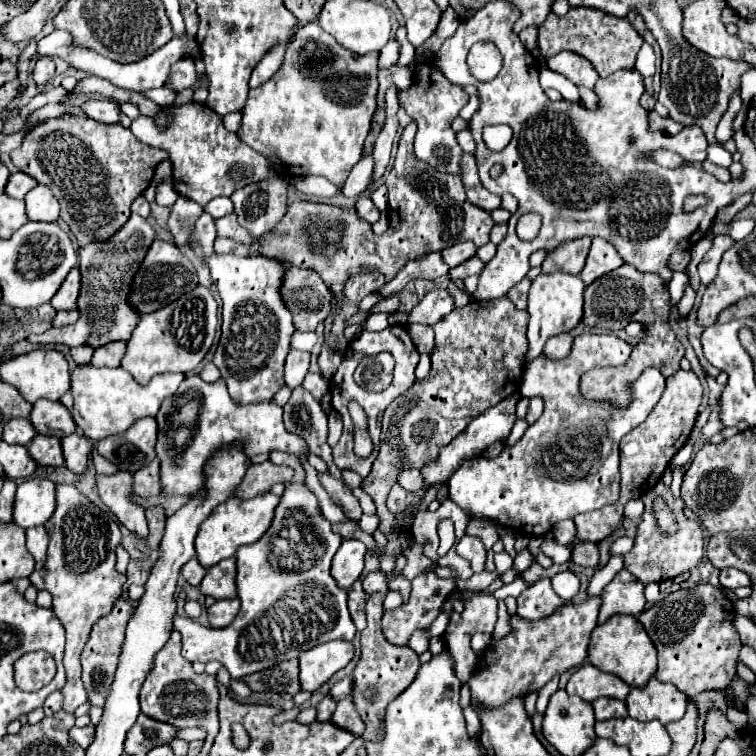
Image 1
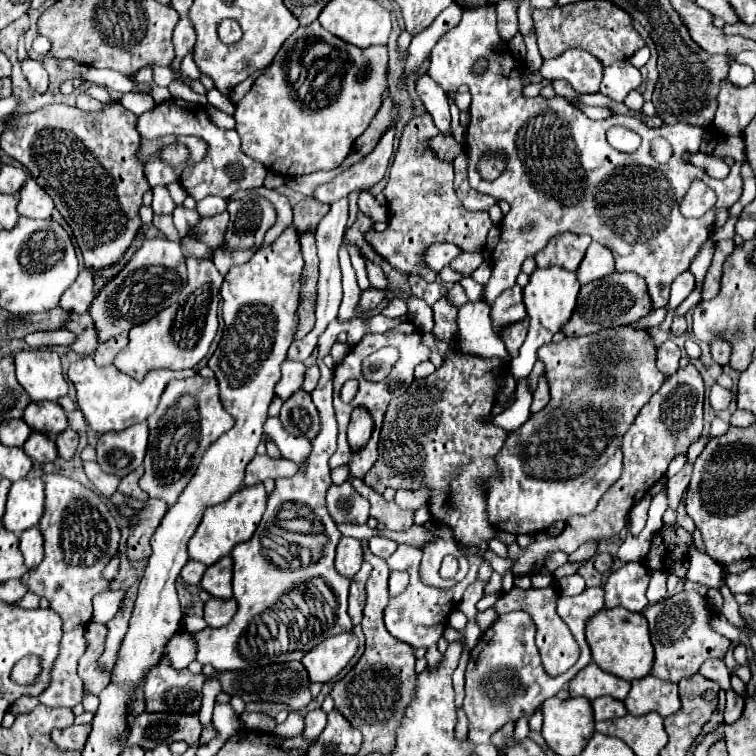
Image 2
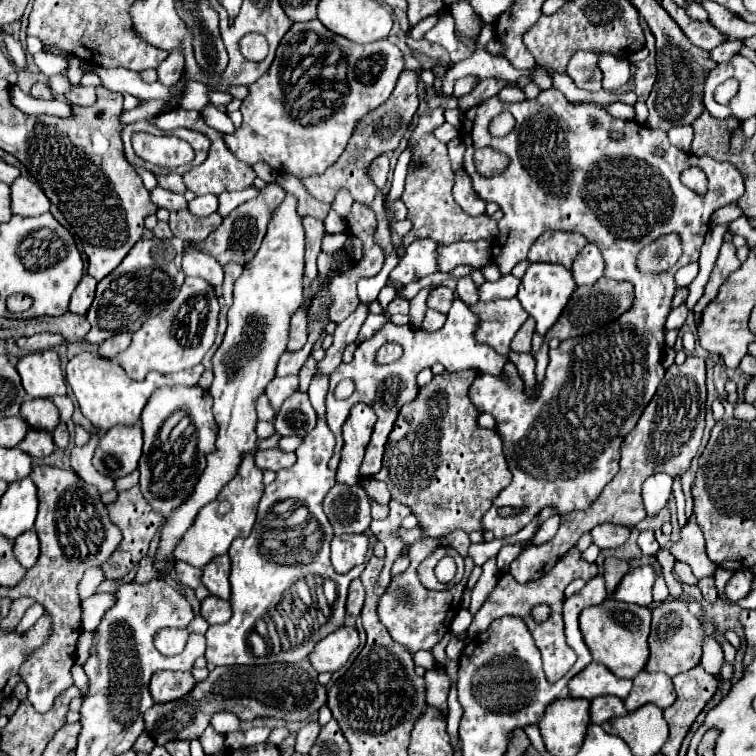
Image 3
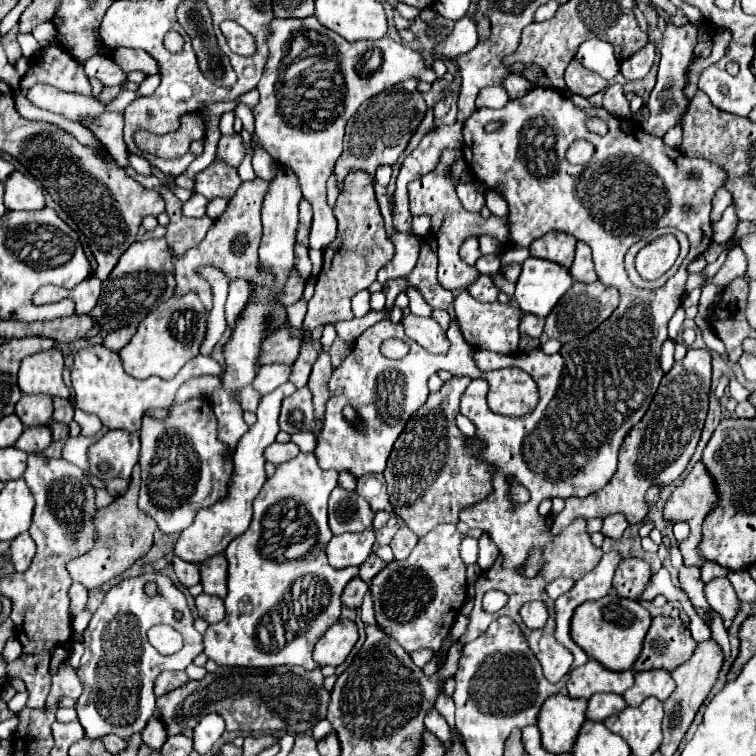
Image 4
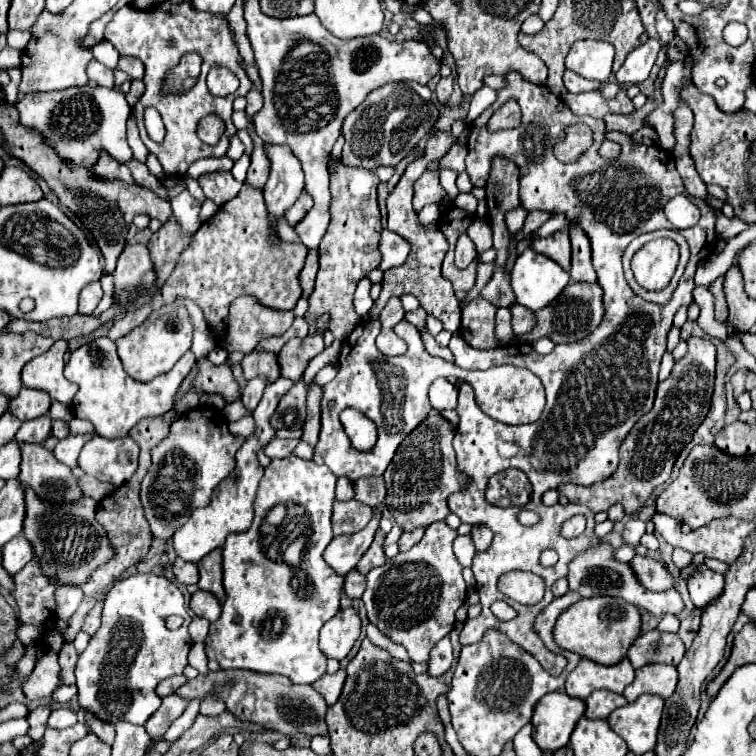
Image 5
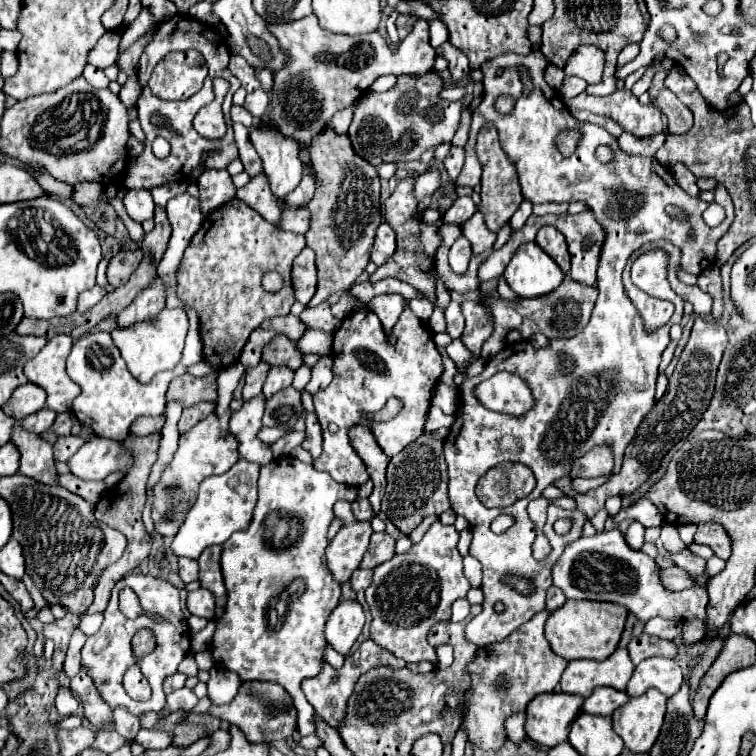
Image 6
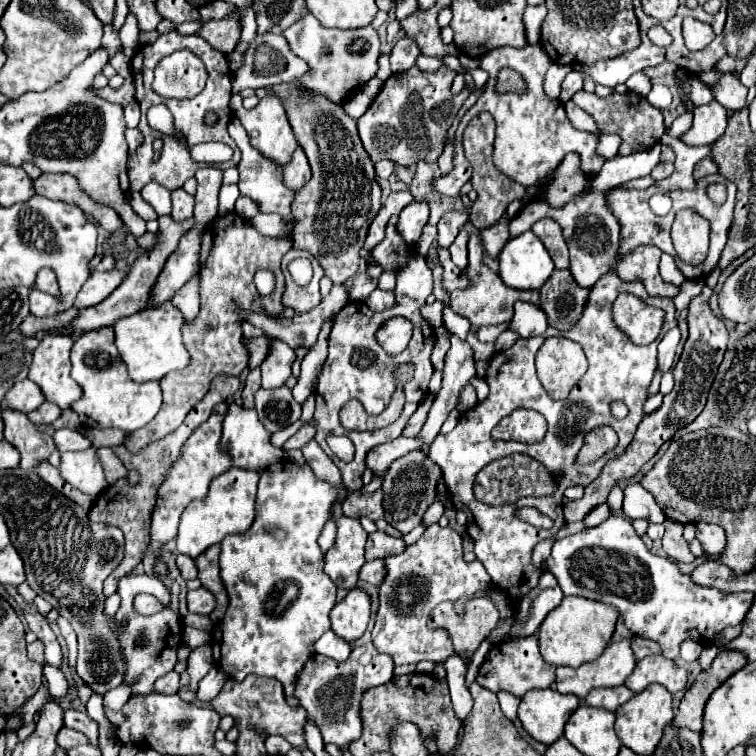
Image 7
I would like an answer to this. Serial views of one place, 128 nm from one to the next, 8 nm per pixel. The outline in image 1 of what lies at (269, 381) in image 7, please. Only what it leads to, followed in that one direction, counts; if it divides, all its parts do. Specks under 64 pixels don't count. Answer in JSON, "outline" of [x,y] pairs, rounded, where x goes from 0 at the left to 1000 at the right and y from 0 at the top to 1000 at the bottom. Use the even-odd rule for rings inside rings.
{"outline":[[[394,463],[381,466],[378,484],[376,484],[376,503],[384,516],[399,508],[407,492],[407,481],[410,481],[410,466],[394,466]],[[347,651],[347,653],[336,656],[333,661],[317,661],[317,659],[307,656],[296,667],[286,669],[286,675],[280,675],[278,683],[265,693],[265,701],[262,701],[262,709],[259,709],[262,743],[270,751],[278,751],[296,738],[310,735],[315,722],[339,717],[347,709],[347,704],[352,704],[352,698],[357,696],[368,661],[370,661],[370,656],[362,656],[357,651]]]}

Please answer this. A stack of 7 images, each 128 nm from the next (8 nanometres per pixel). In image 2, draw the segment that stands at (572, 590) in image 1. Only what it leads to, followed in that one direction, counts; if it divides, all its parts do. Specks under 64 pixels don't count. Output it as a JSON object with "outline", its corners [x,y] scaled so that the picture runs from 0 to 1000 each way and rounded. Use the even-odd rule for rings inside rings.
{"outline":[[[757,759],[757,762],[749,762],[749,765],[738,765],[735,775],[741,780],[741,788],[762,788],[775,778],[775,770],[767,759]]]}

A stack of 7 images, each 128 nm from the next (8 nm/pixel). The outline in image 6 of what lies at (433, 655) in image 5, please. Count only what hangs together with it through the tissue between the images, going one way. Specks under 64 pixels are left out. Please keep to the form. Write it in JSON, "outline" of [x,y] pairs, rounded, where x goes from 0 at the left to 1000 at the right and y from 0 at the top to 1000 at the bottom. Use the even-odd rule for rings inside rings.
{"outline":[[[587,852],[587,854],[579,854],[577,857],[579,862],[579,880],[581,884],[591,884],[597,881],[601,874],[599,856],[595,852]]]}

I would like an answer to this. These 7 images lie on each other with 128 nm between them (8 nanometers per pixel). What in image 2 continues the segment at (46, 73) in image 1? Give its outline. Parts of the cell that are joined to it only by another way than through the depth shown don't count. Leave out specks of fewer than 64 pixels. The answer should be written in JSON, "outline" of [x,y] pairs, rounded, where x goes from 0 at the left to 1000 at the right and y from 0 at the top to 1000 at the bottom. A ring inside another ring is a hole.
{"outline":[[[37,74],[37,77],[26,79],[26,90],[29,90],[29,98],[34,101],[42,119],[48,119],[53,124],[58,124],[63,119],[63,98],[48,79],[42,79]]]}

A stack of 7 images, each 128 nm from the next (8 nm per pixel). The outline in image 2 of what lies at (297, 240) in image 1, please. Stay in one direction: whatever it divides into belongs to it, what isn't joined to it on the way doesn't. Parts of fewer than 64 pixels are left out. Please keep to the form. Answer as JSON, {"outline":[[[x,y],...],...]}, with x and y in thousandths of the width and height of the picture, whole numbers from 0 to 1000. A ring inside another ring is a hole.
{"outline":[[[569,151],[550,153],[537,164],[516,222],[516,238],[508,249],[508,254],[524,254],[524,270],[516,270],[516,299],[508,307],[489,304],[484,310],[484,317],[505,341],[542,362],[561,362],[556,339],[571,320],[595,320],[611,325],[614,333],[630,333],[640,328],[643,312],[653,299],[646,280],[619,280],[603,262],[598,249],[598,214],[582,212],[571,196],[566,196],[566,185],[577,177],[582,177],[582,172]],[[402,262],[399,267],[394,267],[389,272],[389,299],[394,310],[405,307],[410,299],[421,299],[421,294],[431,286],[434,278],[437,278],[434,270],[426,270],[415,262]]]}

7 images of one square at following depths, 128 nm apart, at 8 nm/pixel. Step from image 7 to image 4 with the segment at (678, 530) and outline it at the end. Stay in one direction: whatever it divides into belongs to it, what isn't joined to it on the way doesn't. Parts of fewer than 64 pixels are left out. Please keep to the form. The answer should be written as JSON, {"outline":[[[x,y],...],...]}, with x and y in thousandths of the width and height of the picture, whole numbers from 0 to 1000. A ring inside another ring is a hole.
{"outline":[[[944,765],[931,772],[931,786],[934,786],[937,799],[955,815],[958,828],[966,831],[966,823],[971,820],[971,815],[979,804],[979,794],[976,794],[968,772],[960,765]]]}

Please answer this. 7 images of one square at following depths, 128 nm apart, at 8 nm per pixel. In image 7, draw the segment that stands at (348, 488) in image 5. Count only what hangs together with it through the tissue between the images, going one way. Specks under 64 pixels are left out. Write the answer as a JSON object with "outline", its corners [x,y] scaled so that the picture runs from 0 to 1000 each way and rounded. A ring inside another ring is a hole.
{"outline":[[[526,579],[526,582],[519,582],[513,587],[497,590],[484,601],[484,616],[495,627],[505,627],[524,606],[550,595],[553,590],[556,590],[556,585],[550,579]],[[452,683],[447,690],[447,709],[442,722],[429,735],[429,757],[439,765],[444,778],[463,780],[474,770],[474,757],[481,741],[484,704],[471,685]]]}

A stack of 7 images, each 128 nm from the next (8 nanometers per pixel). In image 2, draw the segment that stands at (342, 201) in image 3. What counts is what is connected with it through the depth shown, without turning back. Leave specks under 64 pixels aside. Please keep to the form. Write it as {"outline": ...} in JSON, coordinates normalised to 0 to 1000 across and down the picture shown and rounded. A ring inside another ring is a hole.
{"outline":[[[521,167],[505,180],[508,185],[500,188],[500,196],[492,198],[476,217],[468,217],[463,225],[447,230],[439,241],[418,249],[415,261],[426,269],[442,270],[450,262],[458,262],[468,251],[489,251],[497,246],[511,225],[519,206],[519,183]]]}

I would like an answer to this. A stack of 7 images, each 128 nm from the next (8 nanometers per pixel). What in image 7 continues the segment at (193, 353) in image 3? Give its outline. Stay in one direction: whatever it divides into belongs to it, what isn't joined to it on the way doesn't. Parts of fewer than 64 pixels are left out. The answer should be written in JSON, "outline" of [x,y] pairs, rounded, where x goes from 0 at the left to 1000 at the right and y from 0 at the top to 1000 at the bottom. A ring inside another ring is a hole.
{"outline":[[[222,397],[217,402],[190,407],[175,418],[159,421],[151,429],[153,459],[161,476],[169,484],[169,495],[177,505],[212,503],[217,495],[228,489],[238,489],[249,481],[249,466],[241,455],[241,413]]]}

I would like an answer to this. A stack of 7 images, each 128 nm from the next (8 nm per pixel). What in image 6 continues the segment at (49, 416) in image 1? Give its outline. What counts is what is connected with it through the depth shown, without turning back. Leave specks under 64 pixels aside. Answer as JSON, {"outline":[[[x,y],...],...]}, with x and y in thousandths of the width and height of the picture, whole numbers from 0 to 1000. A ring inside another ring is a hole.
{"outline":[[[37,505],[37,508],[21,513],[21,519],[16,519],[13,529],[5,534],[3,542],[5,542],[5,548],[26,556],[26,553],[34,553],[34,550],[56,542],[58,537],[61,537],[61,519],[53,511]]]}

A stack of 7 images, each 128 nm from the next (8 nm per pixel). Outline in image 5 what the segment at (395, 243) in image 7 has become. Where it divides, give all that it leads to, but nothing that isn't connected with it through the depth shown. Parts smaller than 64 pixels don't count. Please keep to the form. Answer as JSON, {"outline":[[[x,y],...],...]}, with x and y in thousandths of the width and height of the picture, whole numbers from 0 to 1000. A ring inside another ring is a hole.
{"outline":[[[577,177],[566,185],[566,193],[563,193],[563,204],[558,209],[550,209],[550,214],[545,214],[534,233],[529,235],[529,241],[524,243],[524,249],[513,257],[511,262],[511,272],[513,272],[513,304],[529,310],[534,317],[542,317],[542,325],[545,325],[545,333],[540,336],[540,344],[529,352],[529,354],[516,354],[513,360],[508,360],[508,370],[505,370],[505,386],[503,386],[503,394],[495,399],[492,410],[487,413],[487,421],[497,423],[503,410],[511,405],[513,394],[516,392],[534,392],[534,389],[545,389],[556,397],[556,405],[577,418],[585,429],[587,429],[587,437],[593,439],[603,439],[606,431],[608,431],[608,399],[606,394],[601,392],[601,384],[598,384],[598,376],[582,362],[582,352],[585,352],[585,344],[593,333],[593,317],[590,312],[577,302],[577,294],[569,296],[569,299],[561,299],[556,296],[553,291],[553,283],[545,272],[545,249],[548,249],[548,241],[553,238],[556,230],[563,228],[563,220],[566,214],[571,212],[579,212],[585,209],[593,196],[598,193],[598,180],[595,177]]]}

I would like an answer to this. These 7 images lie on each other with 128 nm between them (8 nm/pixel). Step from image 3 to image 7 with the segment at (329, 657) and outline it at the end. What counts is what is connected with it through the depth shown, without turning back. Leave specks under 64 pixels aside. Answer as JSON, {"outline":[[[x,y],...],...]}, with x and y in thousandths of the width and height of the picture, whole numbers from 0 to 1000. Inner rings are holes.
{"outline":[[[466,778],[437,810],[439,833],[460,849],[474,847],[489,820],[489,786],[479,778]]]}

